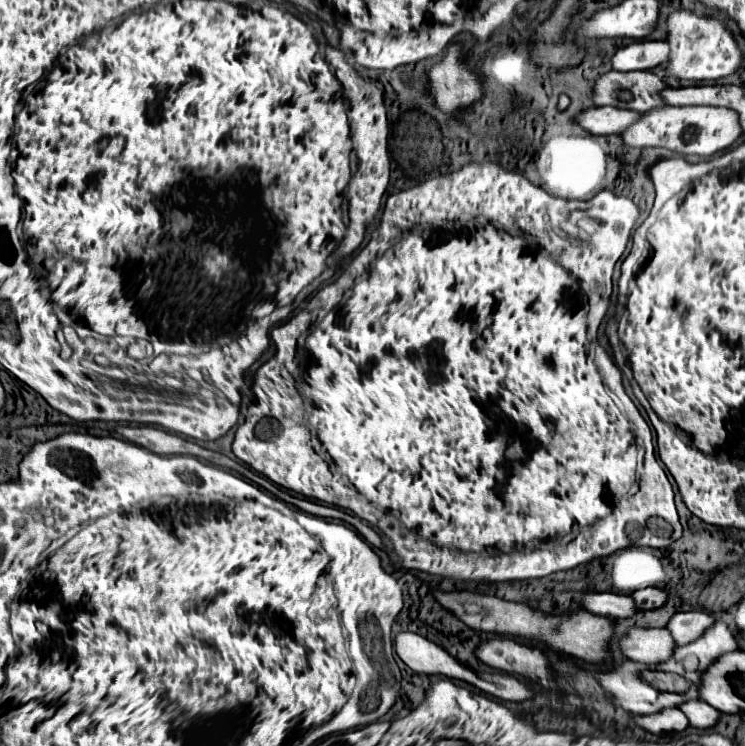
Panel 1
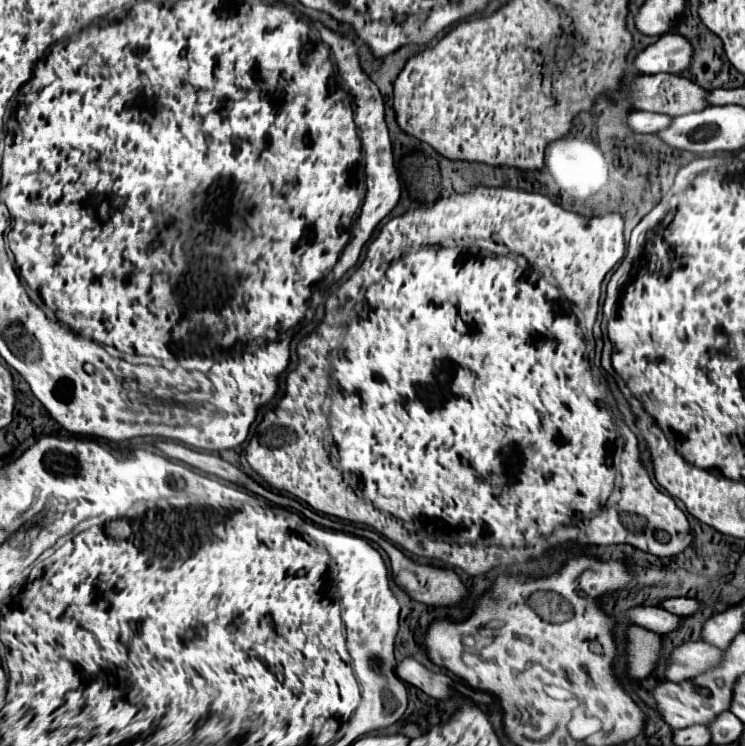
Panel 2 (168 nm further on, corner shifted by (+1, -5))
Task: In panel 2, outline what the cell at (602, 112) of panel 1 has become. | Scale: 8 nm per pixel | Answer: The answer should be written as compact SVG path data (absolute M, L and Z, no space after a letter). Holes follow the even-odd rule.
M631 111L627 115L629 129L635 133L657 133L665 125L671 123L671 117L661 113L647 113L647 111Z

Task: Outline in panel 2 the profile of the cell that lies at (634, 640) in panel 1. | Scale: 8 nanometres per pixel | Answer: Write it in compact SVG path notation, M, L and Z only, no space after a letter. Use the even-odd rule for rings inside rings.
M685 641L669 653L669 661L665 667L665 677L671 681L685 681L709 667L717 665L721 659L721 649L703 643L703 641Z

